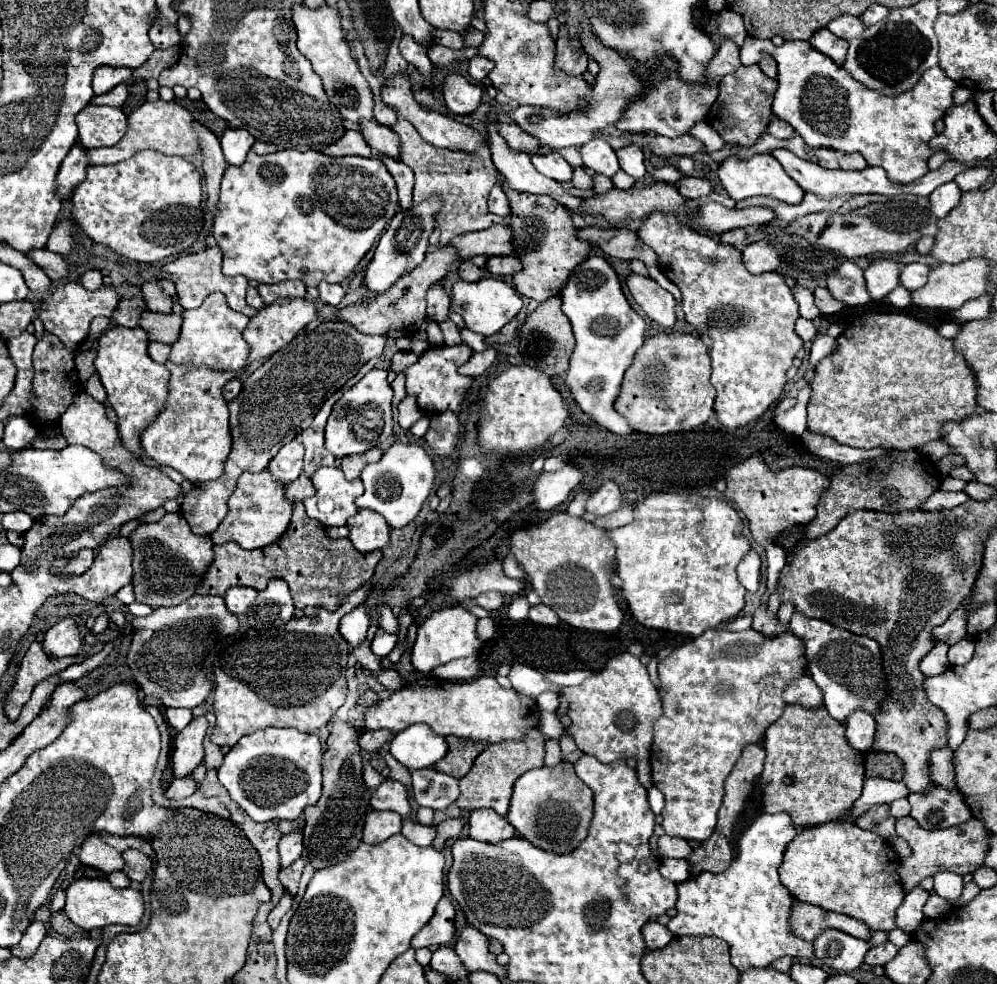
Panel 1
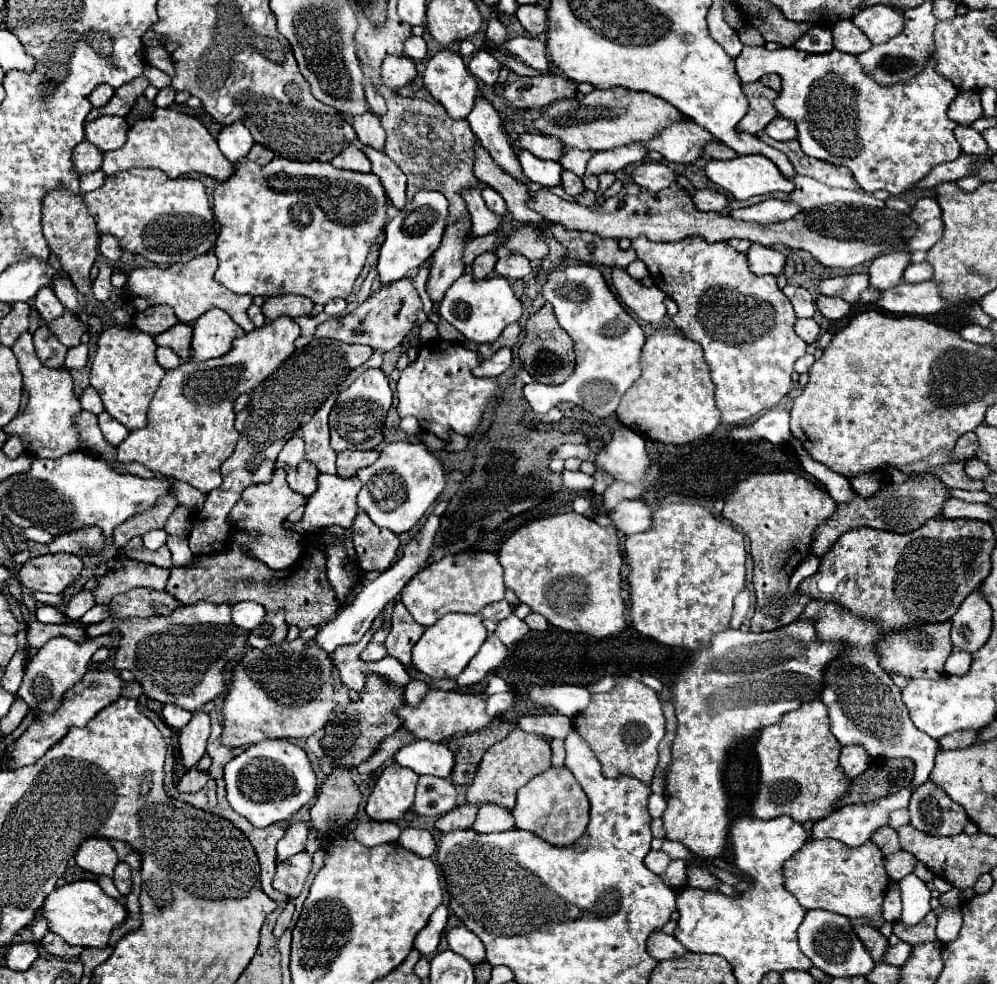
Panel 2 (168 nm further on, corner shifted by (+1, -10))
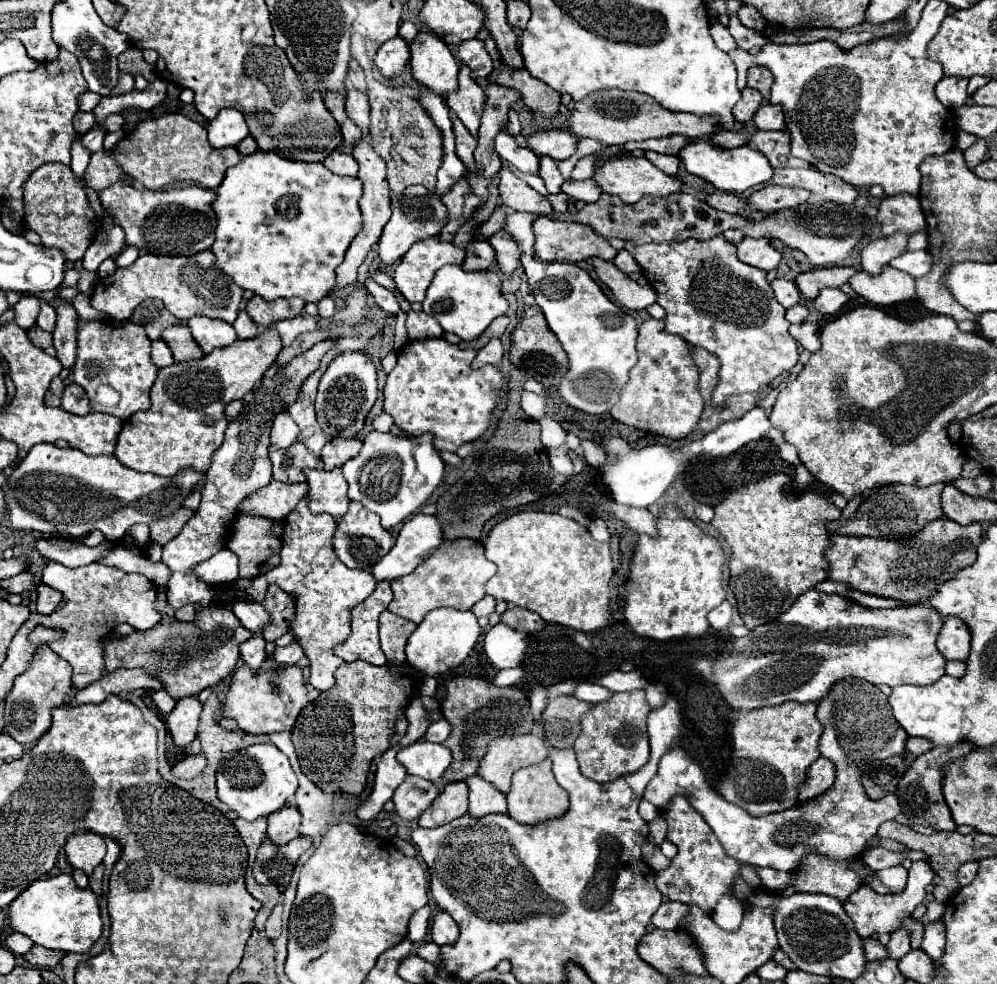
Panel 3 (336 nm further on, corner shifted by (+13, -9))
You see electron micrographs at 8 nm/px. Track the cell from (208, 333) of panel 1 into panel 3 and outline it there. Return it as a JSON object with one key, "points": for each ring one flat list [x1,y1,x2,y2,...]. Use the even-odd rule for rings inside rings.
{"points":[[196,315,188,321,194,341,200,345,204,353,212,353,216,347,226,347,238,339,232,325,226,321,210,319,206,315]]}

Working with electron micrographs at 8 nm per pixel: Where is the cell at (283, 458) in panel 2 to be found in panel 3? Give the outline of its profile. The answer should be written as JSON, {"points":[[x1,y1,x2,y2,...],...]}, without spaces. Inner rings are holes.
{"points":[[282,411,274,417,272,421,272,433,270,433,270,439,272,439,272,447,278,447,278,449,288,449,298,437,298,425,294,423,294,419,288,415,288,411]]}

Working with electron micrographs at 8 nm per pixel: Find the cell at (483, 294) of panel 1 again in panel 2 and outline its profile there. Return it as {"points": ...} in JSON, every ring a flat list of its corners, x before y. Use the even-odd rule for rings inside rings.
{"points":[[462,274,440,300,438,314,458,332,462,332,468,340,480,344,494,342,508,324,518,322,522,316,522,302,516,298,510,282,502,276,474,280,472,274]]}

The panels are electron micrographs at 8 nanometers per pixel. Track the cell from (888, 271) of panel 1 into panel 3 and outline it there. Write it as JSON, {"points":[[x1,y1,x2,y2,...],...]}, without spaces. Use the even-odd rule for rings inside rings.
{"points":[[896,233,892,237,872,241,860,253,862,269,870,275,878,275,878,271,882,271,882,267,886,267,890,263,890,259,894,259,906,251,906,243,908,243,908,237,904,233]]}

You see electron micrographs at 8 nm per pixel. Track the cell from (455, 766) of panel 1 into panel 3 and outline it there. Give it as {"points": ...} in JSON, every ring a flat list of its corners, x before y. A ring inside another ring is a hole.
{"points":[[454,677,446,681,446,699,442,703,444,717,452,725,450,737,442,743,452,751,452,765,444,771,448,783,464,781,478,769,480,757,492,739,502,735,524,735,532,731,532,715,528,697,516,687,494,687,480,677]]}

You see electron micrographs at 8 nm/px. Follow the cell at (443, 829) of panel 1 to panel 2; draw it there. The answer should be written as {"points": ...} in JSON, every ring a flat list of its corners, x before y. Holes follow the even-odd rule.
{"points":[[460,804,454,810,450,810,448,814,444,814,442,818,436,820,436,828,440,832,450,832,450,830,466,830,472,828,474,820,476,820,476,812,478,812,478,804]]}

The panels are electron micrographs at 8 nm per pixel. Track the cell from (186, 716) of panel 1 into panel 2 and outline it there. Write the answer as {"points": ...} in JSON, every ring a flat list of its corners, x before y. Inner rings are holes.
{"points":[[166,704,162,710,164,722,174,730,180,730,190,720,190,716,192,716,192,712,186,712,184,708,180,708,176,704]]}

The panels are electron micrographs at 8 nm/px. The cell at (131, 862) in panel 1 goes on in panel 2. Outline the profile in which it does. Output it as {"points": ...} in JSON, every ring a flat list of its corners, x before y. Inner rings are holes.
{"points":[[120,862,114,870,114,876,112,876,116,888,120,894,128,894,130,892,130,886,132,886,132,880,130,880,130,866,126,862]]}

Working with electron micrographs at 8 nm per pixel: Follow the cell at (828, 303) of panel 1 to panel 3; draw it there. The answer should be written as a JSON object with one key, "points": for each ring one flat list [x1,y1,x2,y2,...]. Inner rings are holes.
{"points":[[822,289,820,295,814,299,814,307,822,315,834,315,846,301,848,295,842,293,840,289]]}

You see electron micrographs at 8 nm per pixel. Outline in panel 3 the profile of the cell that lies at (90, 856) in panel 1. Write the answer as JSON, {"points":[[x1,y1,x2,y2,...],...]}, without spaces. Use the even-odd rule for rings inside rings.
{"points":[[88,831,82,835,72,835,66,841,64,851,74,869,82,869,86,875,92,875,106,855,106,845,98,833]]}

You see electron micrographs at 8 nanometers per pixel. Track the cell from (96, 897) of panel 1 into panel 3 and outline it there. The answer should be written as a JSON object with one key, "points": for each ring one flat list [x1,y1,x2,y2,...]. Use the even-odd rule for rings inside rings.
{"points":[[56,875,34,881,22,895,8,907,10,927,28,935,36,945,72,953,88,953,102,935,102,919,98,897,86,887,78,889,72,875]]}

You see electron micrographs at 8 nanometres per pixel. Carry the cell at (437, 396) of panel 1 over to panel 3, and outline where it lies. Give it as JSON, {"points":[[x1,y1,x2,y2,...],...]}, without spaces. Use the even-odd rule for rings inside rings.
{"points":[[446,339,408,341,398,351,398,363,386,379,384,411,408,435,432,433,436,449,456,451,462,443,478,439,488,429,504,377,492,365,470,369,474,357,474,349,462,351]]}

